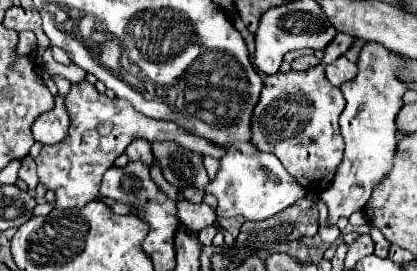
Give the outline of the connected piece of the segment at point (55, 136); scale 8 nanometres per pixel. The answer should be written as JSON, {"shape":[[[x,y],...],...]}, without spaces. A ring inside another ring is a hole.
{"shape":[[[56,94],[54,100],[56,100],[56,108],[46,112],[46,114],[40,114],[32,124],[34,140],[44,144],[44,146],[62,142],[62,138],[66,138],[68,126],[70,126],[70,118],[62,106],[64,98],[60,94]]]}

